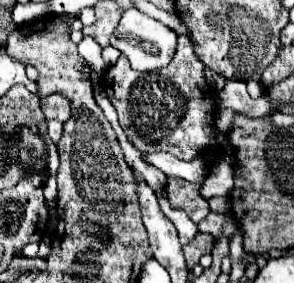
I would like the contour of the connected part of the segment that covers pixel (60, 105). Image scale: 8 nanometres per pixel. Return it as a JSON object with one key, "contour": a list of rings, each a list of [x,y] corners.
{"contour":[[[48,95],[40,99],[40,107],[44,111],[46,119],[58,119],[62,123],[66,123],[72,117],[72,107],[70,107],[70,99],[66,99],[64,95]]]}

